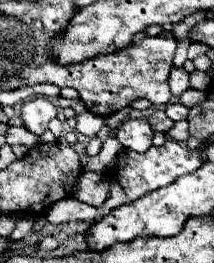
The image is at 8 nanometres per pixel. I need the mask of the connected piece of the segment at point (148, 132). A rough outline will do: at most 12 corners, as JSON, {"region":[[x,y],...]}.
{"region":[[128,119],[116,129],[122,147],[150,149],[154,131],[146,119]]}

